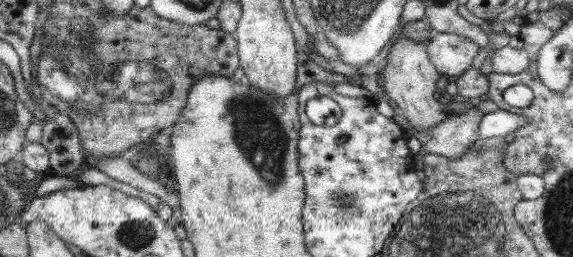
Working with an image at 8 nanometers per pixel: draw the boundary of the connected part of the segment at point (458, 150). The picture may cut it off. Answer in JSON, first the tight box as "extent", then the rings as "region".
{"extent":[412,107,483,159],"region":[[[475,107],[450,116],[425,132],[412,135],[421,143],[422,154],[439,155],[447,159],[461,157],[478,140],[478,127],[483,112]]]}

